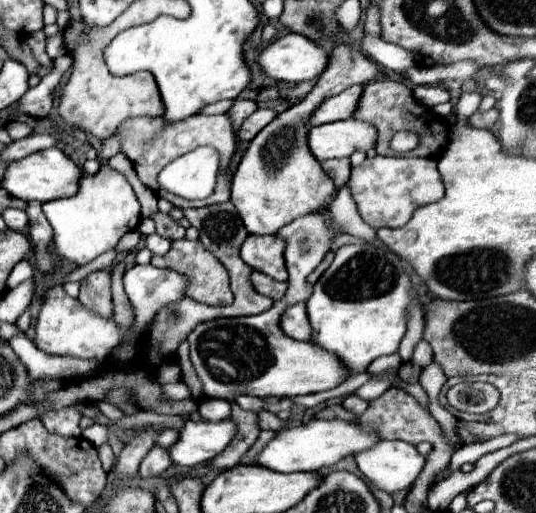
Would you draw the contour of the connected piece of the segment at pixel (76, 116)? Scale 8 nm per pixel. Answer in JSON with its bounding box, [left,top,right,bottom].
[58,21,164,139]

